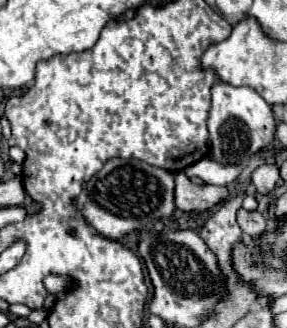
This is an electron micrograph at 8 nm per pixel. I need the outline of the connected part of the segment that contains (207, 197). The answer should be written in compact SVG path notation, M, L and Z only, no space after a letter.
M179 171L175 175L175 205L185 213L205 213L223 199L229 197L227 187L215 187L215 185L195 185L189 181L189 177Z

